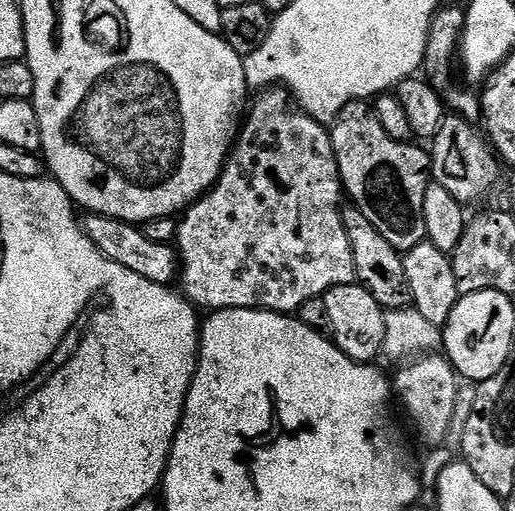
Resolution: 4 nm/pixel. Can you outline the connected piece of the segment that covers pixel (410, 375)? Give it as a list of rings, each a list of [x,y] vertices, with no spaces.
[[[441,353],[426,354],[406,362],[405,365],[397,375],[397,383],[395,379],[396,394],[397,391],[401,394],[401,403],[405,406],[410,421],[417,426],[418,433],[429,442],[427,444],[440,444],[444,440],[441,438],[448,433],[449,426],[457,415],[457,398],[461,395],[462,380],[453,364]]]

